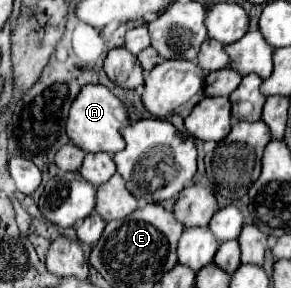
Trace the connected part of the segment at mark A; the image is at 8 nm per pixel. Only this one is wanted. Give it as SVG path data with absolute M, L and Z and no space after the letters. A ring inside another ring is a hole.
M86 85L74 99L70 107L70 115L66 121L66 131L70 141L80 147L86 153L96 153L96 151L106 151L106 153L118 153L124 149L124 139L120 135L120 129L130 123L128 111L124 103L104 85Z

